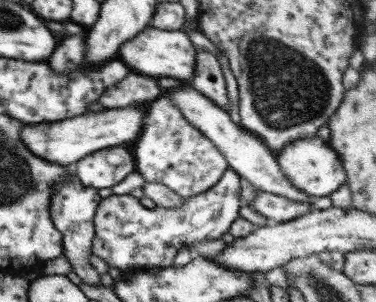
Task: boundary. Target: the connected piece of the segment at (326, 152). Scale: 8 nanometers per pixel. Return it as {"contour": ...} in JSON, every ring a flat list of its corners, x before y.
{"contour":[[317,137,289,142,274,154,275,161,289,180,289,184,311,199,328,197,335,189,339,189,343,183,346,183,345,173,341,169,341,161,337,153,333,153]]}

